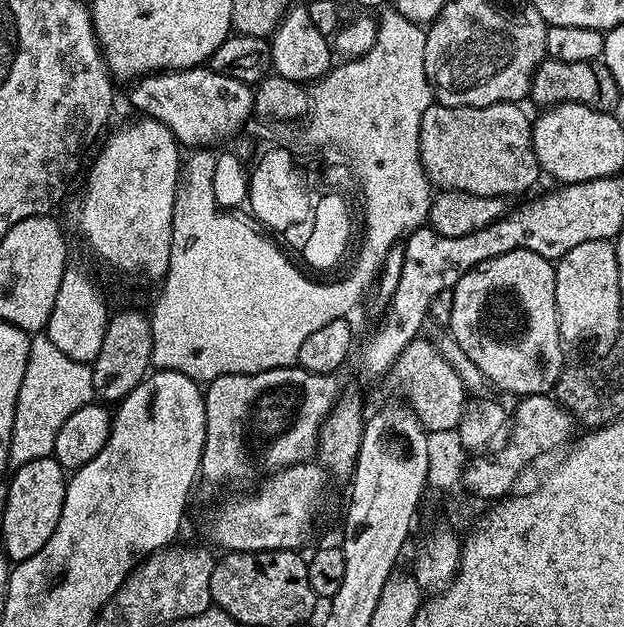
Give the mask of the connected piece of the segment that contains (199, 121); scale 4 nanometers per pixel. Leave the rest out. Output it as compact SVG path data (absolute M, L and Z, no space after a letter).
M208 67L146 73L145 76L136 78L130 85L133 86L129 89L129 101L138 109L138 114L162 121L177 136L178 142L185 147L188 145L193 145L189 147L213 147L218 143L225 143L221 141L227 140L228 137L236 138L241 133L239 131L244 127L245 120L253 113L253 89L239 79L219 75Z

